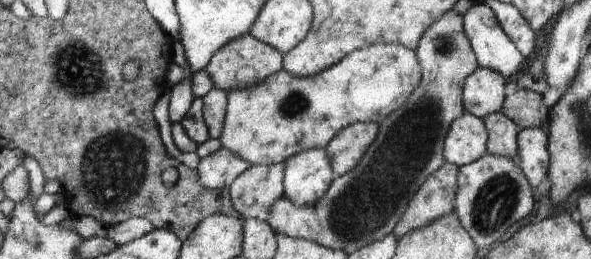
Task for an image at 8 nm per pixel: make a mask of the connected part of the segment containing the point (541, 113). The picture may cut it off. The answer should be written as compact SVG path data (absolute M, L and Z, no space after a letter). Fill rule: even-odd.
M529 90L505 96L500 110L518 129L543 128L548 124L549 109L541 102L541 95Z

